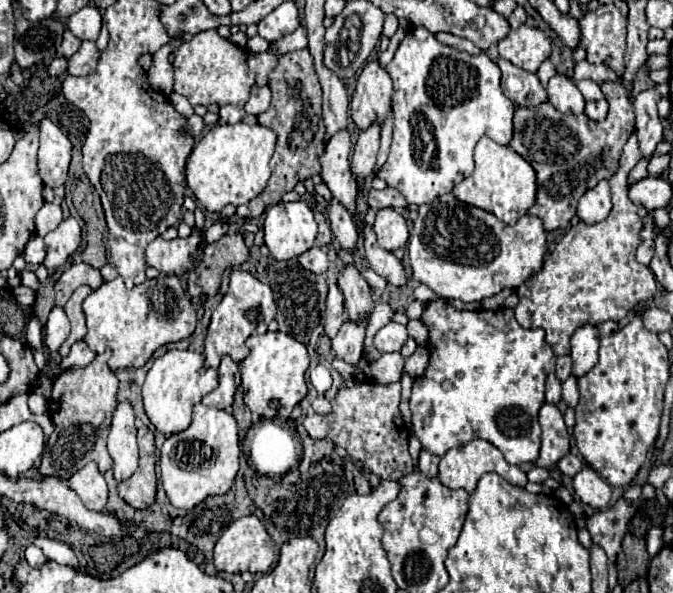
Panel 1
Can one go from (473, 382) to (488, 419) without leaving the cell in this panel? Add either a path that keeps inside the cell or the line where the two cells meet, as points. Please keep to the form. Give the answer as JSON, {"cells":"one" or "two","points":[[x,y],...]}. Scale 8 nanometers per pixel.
{"cells":"one","points":[[471,401]]}

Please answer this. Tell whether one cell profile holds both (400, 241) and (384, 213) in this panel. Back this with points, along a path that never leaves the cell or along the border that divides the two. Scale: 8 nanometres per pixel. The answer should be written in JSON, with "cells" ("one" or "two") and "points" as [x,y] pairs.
{"cells":"one","points":[[396,225]]}

